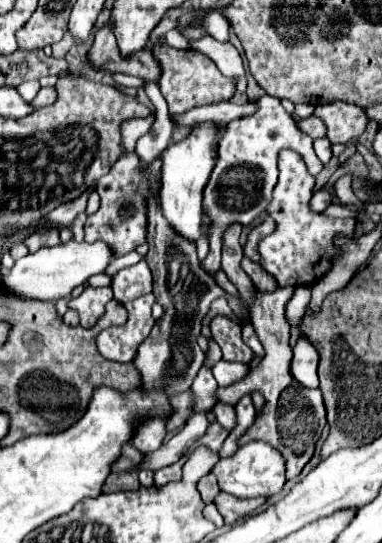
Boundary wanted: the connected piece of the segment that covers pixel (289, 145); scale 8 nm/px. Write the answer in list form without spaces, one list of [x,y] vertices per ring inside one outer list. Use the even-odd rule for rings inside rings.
[[[264,95],[258,99],[258,113],[252,117],[242,117],[236,121],[230,121],[226,125],[226,131],[222,135],[220,145],[232,145],[232,151],[220,151],[218,161],[214,165],[214,171],[204,187],[204,201],[202,201],[202,215],[210,219],[210,227],[204,231],[210,243],[210,253],[202,261],[202,267],[208,273],[214,273],[220,269],[220,257],[222,257],[222,231],[226,227],[240,223],[242,227],[248,227],[256,217],[266,213],[266,207],[272,199],[272,191],[278,183],[278,167],[276,157],[280,149],[294,149],[302,153],[306,159],[306,165],[310,169],[310,175],[318,175],[322,171],[322,161],[312,149],[312,139],[302,133],[298,127],[294,127],[292,115],[282,107],[282,101],[278,97]]]

